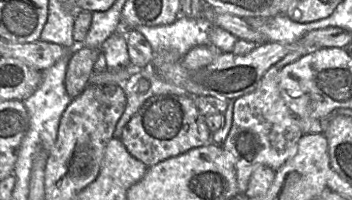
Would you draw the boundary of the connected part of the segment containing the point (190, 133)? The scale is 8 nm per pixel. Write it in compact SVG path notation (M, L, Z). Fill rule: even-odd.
M162 94L147 99L124 126L120 140L147 167L211 142L212 133L191 95Z

